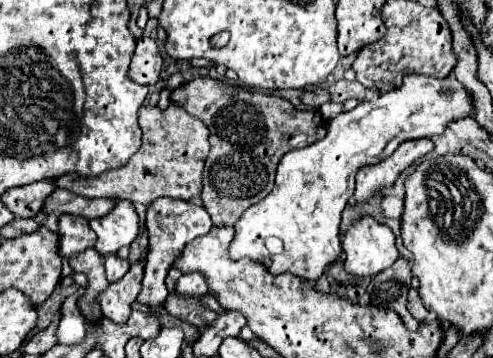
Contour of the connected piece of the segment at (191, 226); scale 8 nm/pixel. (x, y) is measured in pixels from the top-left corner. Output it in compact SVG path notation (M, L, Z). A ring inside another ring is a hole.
M160 197L154 203L150 203L146 211L146 231L148 231L148 261L144 267L144 281L142 291L138 295L138 303L144 305L162 305L168 297L168 289L164 285L164 279L174 265L174 261L182 255L182 249L192 239L206 235L212 229L210 215L204 207L194 205L190 201Z

